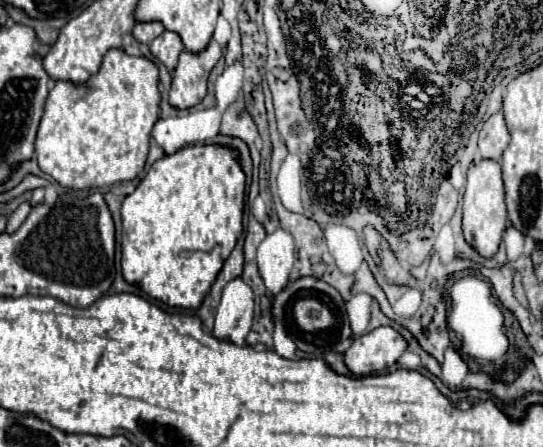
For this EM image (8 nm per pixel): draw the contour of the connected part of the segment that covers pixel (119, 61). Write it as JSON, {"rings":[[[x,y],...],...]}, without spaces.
{"rings":[[[109,50],[95,76],[85,86],[55,82],[45,102],[45,114],[35,140],[39,168],[71,190],[103,188],[133,180],[143,170],[149,138],[159,120],[159,72],[153,62]]]}

